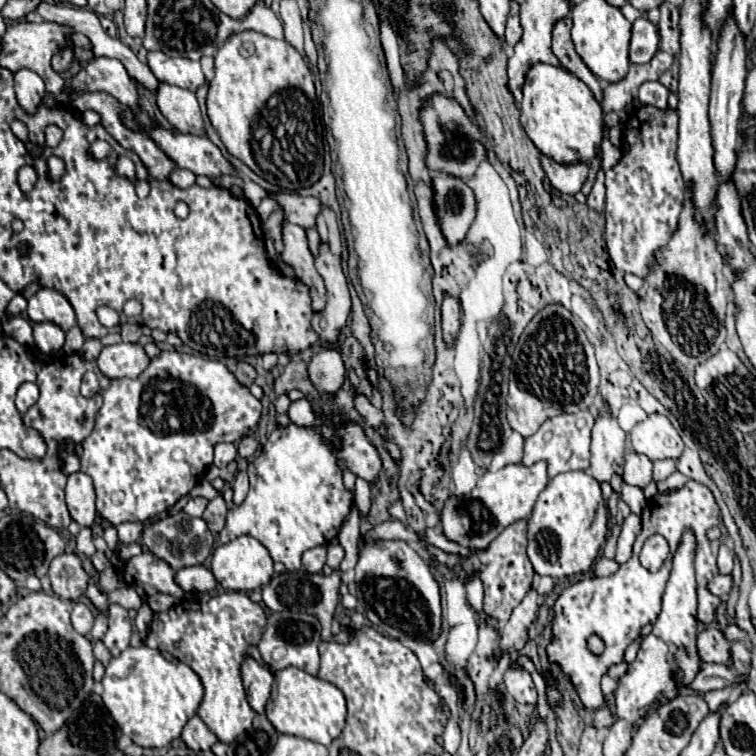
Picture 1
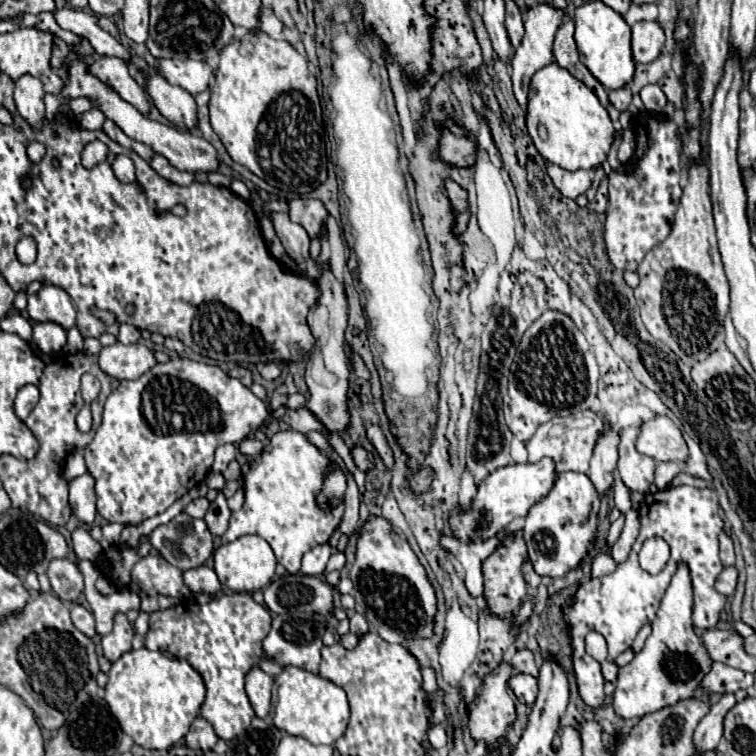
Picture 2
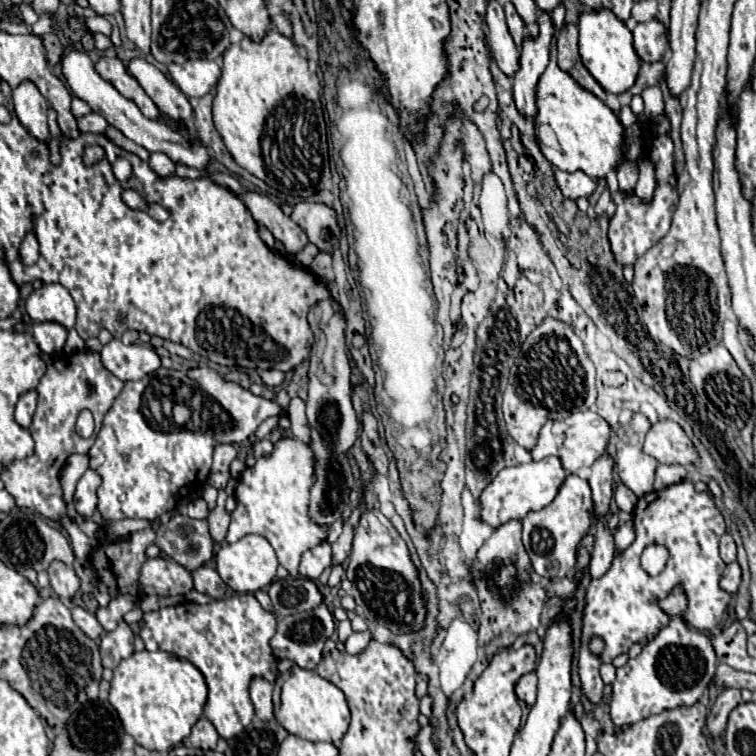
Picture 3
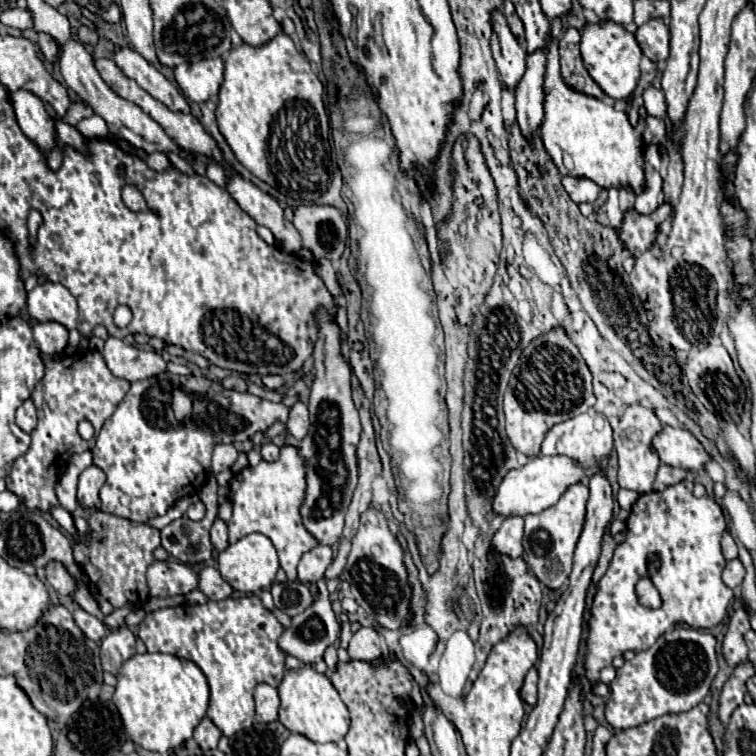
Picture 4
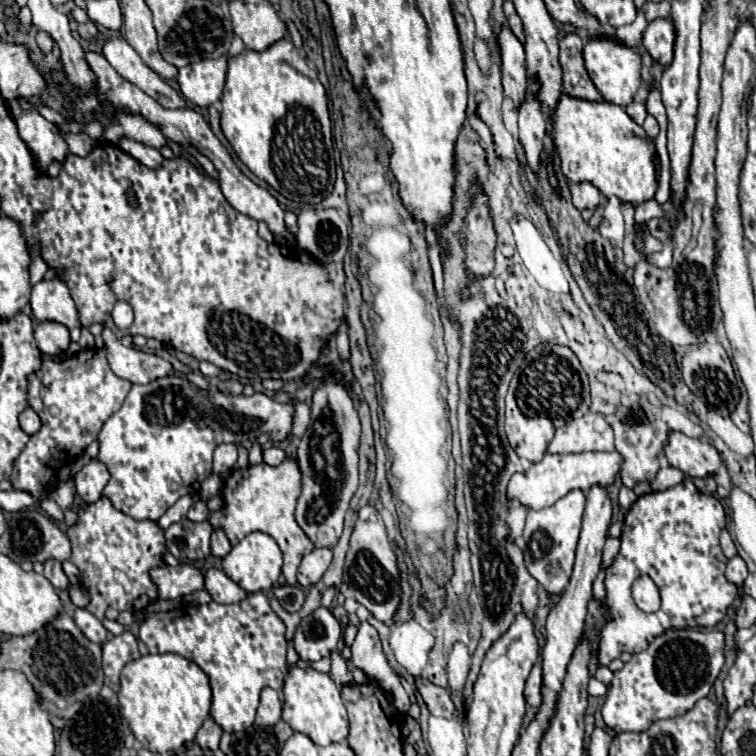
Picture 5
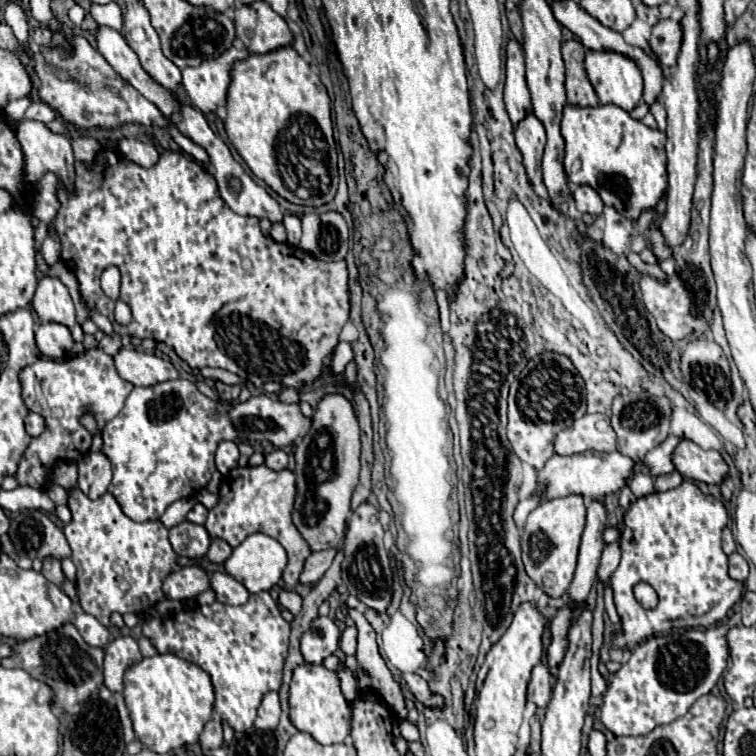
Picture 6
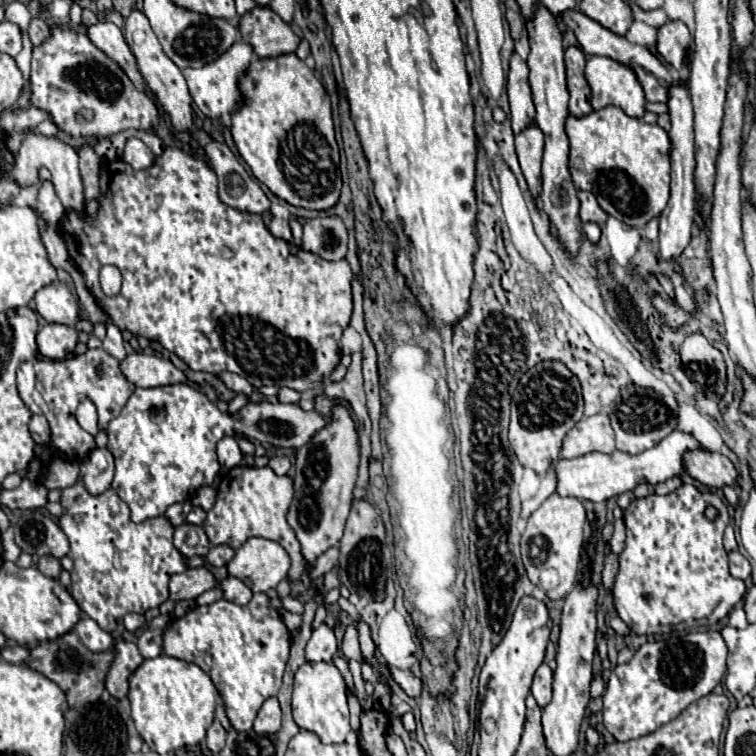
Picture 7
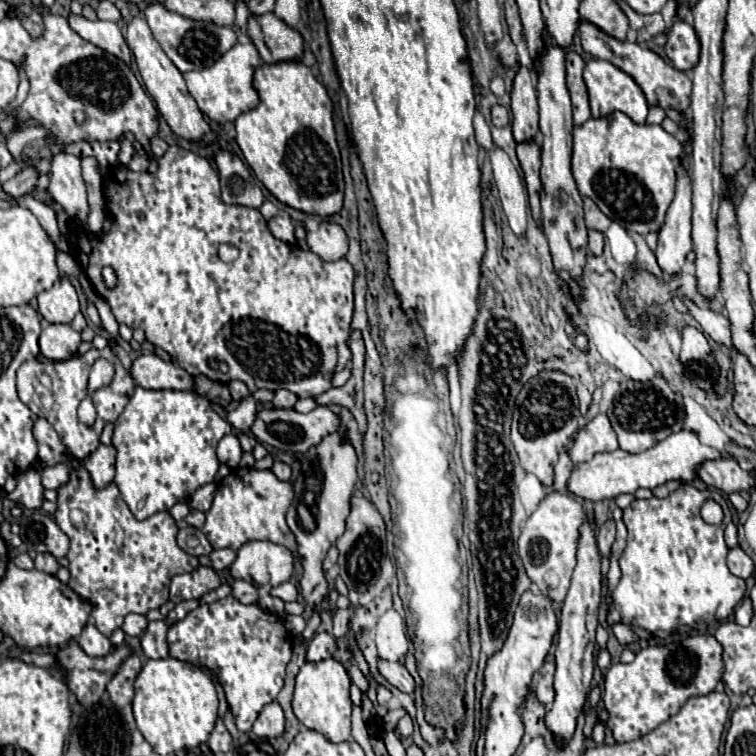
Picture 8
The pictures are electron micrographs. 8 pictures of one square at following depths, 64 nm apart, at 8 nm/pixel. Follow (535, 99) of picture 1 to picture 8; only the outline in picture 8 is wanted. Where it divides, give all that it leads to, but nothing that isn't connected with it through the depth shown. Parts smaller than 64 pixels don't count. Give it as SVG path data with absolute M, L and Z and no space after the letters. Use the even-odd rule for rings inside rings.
M612 112L606 118L590 118L582 126L574 128L574 152L572 152L572 174L582 196L590 196L594 204L616 224L628 232L646 236L662 228L666 210L674 200L674 184L678 180L678 166L684 158L684 144L668 134L662 126L642 124L636 126L626 114Z

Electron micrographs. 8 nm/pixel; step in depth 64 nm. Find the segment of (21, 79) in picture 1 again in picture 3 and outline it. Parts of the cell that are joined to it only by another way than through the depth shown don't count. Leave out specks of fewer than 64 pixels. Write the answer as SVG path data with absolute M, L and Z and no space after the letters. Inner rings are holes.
M22 82L18 88L14 88L14 96L12 98L14 98L16 116L22 122L22 126L36 140L48 142L48 138L50 138L48 120L46 120L48 102L38 92L38 88L32 82Z

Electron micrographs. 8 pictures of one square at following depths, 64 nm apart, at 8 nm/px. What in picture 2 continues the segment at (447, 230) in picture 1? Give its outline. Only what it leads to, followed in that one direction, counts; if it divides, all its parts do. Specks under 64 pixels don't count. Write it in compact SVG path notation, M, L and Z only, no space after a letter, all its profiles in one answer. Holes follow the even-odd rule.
M446 180L446 190L448 196L452 200L452 206L458 210L458 218L456 218L456 232L464 232L466 222L470 218L468 212L468 204L466 204L466 190L462 190L458 184L454 184L452 180Z

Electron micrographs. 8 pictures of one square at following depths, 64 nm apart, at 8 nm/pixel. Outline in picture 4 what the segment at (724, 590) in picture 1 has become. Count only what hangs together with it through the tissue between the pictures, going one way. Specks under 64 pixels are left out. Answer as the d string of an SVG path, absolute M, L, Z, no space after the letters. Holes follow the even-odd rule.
M736 558L736 560L730 560L730 562L726 564L726 570L724 570L724 574L722 574L722 580L724 580L726 586L736 588L736 586L742 584L744 574L746 574L746 570L744 570L742 562Z

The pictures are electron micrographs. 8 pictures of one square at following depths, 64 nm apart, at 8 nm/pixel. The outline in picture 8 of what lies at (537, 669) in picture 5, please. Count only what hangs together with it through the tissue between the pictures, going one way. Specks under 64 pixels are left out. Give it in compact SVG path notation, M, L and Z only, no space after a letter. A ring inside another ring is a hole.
M554 662L544 664L538 676L538 682L534 682L534 690L536 686L538 686L538 700L546 708L550 708L550 704L554 702Z

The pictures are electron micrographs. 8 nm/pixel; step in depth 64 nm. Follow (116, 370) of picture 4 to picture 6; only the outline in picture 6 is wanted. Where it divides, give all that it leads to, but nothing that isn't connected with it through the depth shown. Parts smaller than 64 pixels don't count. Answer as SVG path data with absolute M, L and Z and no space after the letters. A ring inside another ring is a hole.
M90 308L90 320L92 320L104 334L110 334L110 332L112 332L112 324L110 324L110 320L108 320L106 316L102 316L96 308ZM120 350L114 356L118 374L134 386L154 386L166 380L176 380L180 374L170 360L138 350Z

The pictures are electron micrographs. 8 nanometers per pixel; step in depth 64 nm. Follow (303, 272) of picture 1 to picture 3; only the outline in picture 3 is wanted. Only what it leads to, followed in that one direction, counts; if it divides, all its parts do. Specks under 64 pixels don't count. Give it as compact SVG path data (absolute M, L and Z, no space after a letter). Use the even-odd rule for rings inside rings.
M242 190L238 196L250 210L252 218L258 224L264 224L274 234L274 238L284 244L286 254L298 254L308 244L308 238L302 228L296 226L288 216L284 216L280 206L268 196L256 190Z

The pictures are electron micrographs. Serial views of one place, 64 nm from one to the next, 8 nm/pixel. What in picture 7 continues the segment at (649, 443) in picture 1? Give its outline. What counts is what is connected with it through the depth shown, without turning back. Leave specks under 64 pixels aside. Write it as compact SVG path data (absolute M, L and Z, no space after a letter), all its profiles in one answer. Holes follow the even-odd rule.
M696 450L688 452L684 458L686 472L710 488L724 488L724 486L736 486L738 482L738 470L736 466L718 452L708 450Z

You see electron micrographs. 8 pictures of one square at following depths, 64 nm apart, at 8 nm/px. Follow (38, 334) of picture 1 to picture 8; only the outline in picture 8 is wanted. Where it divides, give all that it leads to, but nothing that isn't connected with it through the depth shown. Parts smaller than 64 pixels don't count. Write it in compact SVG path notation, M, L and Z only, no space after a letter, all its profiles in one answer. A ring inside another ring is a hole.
M50 324L40 334L40 352L50 360L68 360L78 352L80 334L68 324Z

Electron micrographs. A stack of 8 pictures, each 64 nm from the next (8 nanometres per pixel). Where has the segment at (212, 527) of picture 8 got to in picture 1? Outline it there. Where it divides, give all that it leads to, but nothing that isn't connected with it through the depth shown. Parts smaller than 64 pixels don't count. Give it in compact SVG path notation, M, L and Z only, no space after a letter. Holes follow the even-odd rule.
M348 424L336 434L342 440L342 450L336 450L316 428L278 426L268 436L262 454L250 462L248 496L238 508L228 512L220 540L230 542L244 534L254 536L268 548L274 562L282 562L290 572L300 570L302 554L308 548L328 544L338 534L354 502L354 494L342 486L342 470L336 460L342 458L348 470L368 482L376 482L382 468L376 448L366 440L360 426Z

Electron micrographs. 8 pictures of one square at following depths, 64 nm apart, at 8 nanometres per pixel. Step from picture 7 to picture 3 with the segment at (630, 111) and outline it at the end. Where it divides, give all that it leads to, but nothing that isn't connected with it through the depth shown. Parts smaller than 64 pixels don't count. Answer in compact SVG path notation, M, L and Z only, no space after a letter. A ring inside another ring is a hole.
M610 10L580 14L578 22L580 30L580 56L588 72L596 78L596 82L610 94L624 94L628 92L640 70L640 58L634 52L632 44L632 32L626 28L624 22L620 22Z

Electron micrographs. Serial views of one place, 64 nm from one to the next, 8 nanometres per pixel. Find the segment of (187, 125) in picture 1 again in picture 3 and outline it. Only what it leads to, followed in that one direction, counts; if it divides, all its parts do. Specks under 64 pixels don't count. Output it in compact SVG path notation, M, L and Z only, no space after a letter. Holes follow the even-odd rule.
M130 58L128 72L138 80L144 92L154 100L154 104L174 120L190 120L192 106L182 90L170 82L156 66L146 62L144 58Z

